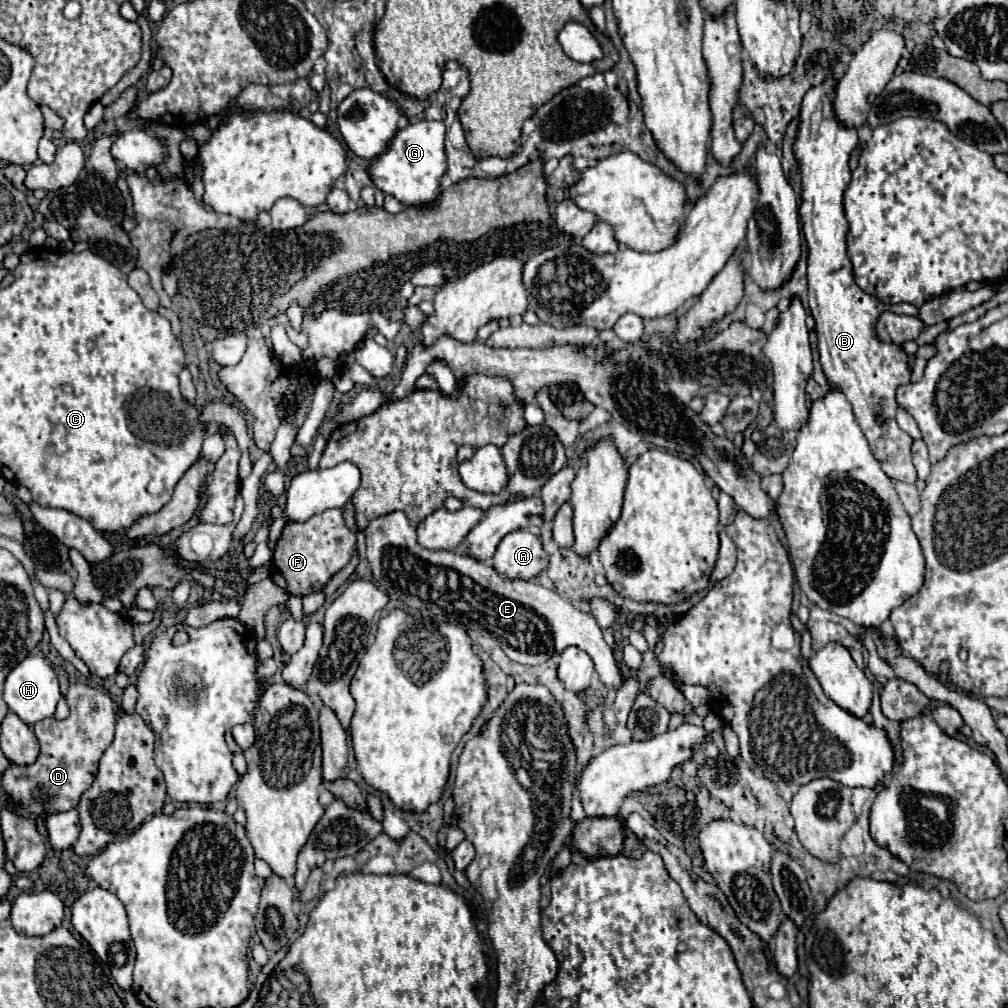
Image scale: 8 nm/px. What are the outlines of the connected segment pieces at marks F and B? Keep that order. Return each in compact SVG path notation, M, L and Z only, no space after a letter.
M328 509L304 523L288 521L272 557L272 581L290 595L308 595L322 591L324 585L350 561L356 549L356 535L346 527L342 509Z
M822 83L804 95L798 137L794 143L794 153L802 171L800 223L808 245L810 311L815 321L820 363L830 387L842 391L852 403L856 421L868 437L884 473L894 481L914 483L916 469L912 467L910 455L912 437L896 423L898 403L894 399L896 387L910 381L908 355L900 345L880 343L874 335L874 323L882 311L916 315L918 309L910 303L886 305L876 295L862 291L852 277L852 265L846 253L848 223L844 219L842 193L850 181L848 159L858 145L858 135L856 129L846 129L834 119L832 99L834 83Z

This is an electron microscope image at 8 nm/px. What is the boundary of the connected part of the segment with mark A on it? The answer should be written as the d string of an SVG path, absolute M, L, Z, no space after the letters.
M512 531L500 541L494 555L494 569L508 579L532 579L550 563L540 537L532 531Z

